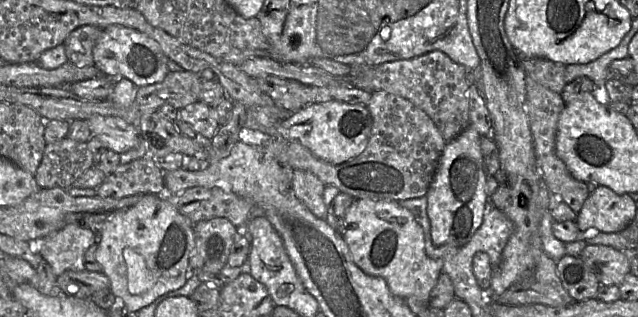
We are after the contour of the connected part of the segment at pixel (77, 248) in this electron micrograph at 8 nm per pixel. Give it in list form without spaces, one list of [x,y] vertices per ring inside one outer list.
[[[68,224],[37,244],[37,251],[58,277],[67,270],[85,270],[85,253],[96,242],[97,234],[88,227]]]

